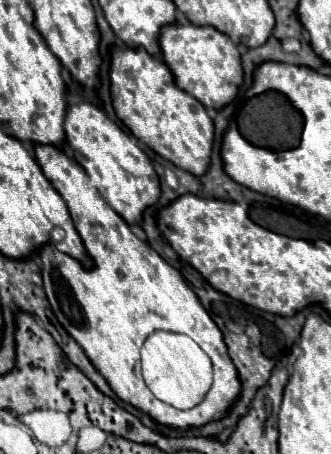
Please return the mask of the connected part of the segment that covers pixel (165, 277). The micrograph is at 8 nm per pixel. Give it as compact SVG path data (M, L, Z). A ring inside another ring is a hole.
M37 145L35 157L43 169L43 175L65 199L77 233L81 235L87 253L95 261L95 267L85 271L77 259L59 253L53 247L41 251L45 293L57 321L81 345L113 393L119 395L125 403L131 403L135 409L147 413L153 421L187 431L189 427L203 427L211 421L223 419L241 393L241 381L227 353L223 333L209 317L199 297L185 283L183 275L165 263L148 243L141 241L129 229L129 225L103 201L99 191L89 183L81 165L77 165L53 145ZM159 329L193 337L193 341L213 361L213 385L205 399L193 409L179 411L167 403L161 403L149 391L141 375L139 349L145 339Z

